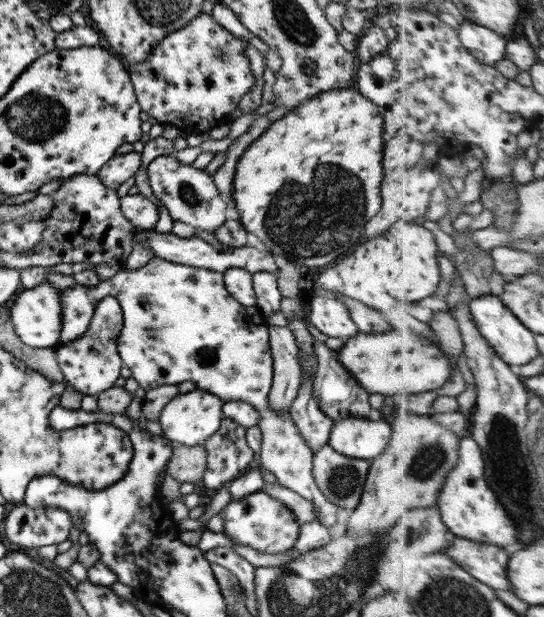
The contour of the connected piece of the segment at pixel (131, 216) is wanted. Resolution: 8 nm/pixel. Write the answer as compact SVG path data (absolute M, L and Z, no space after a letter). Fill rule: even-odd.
M140 193L120 198L123 215L129 219L137 229L147 230L155 228L159 219L158 207Z

